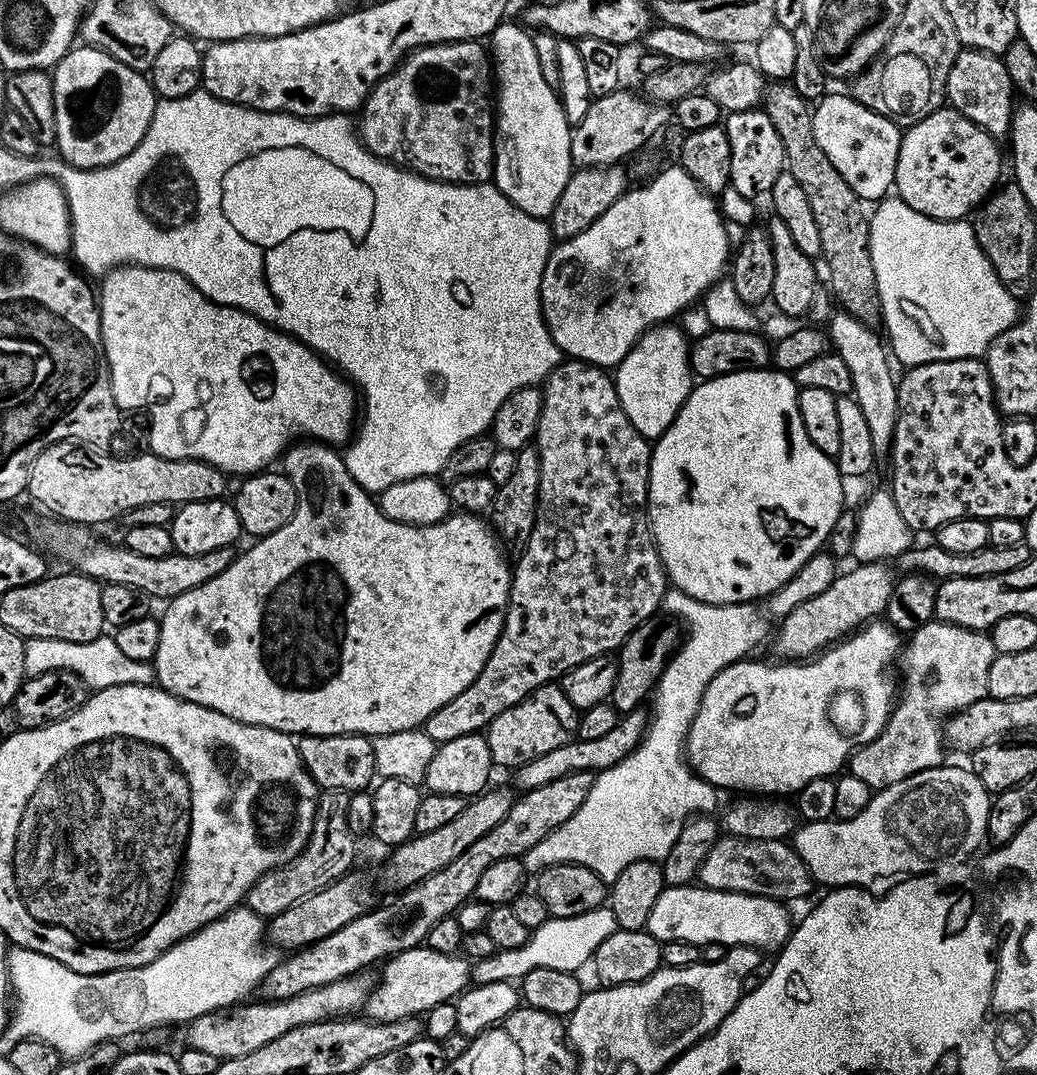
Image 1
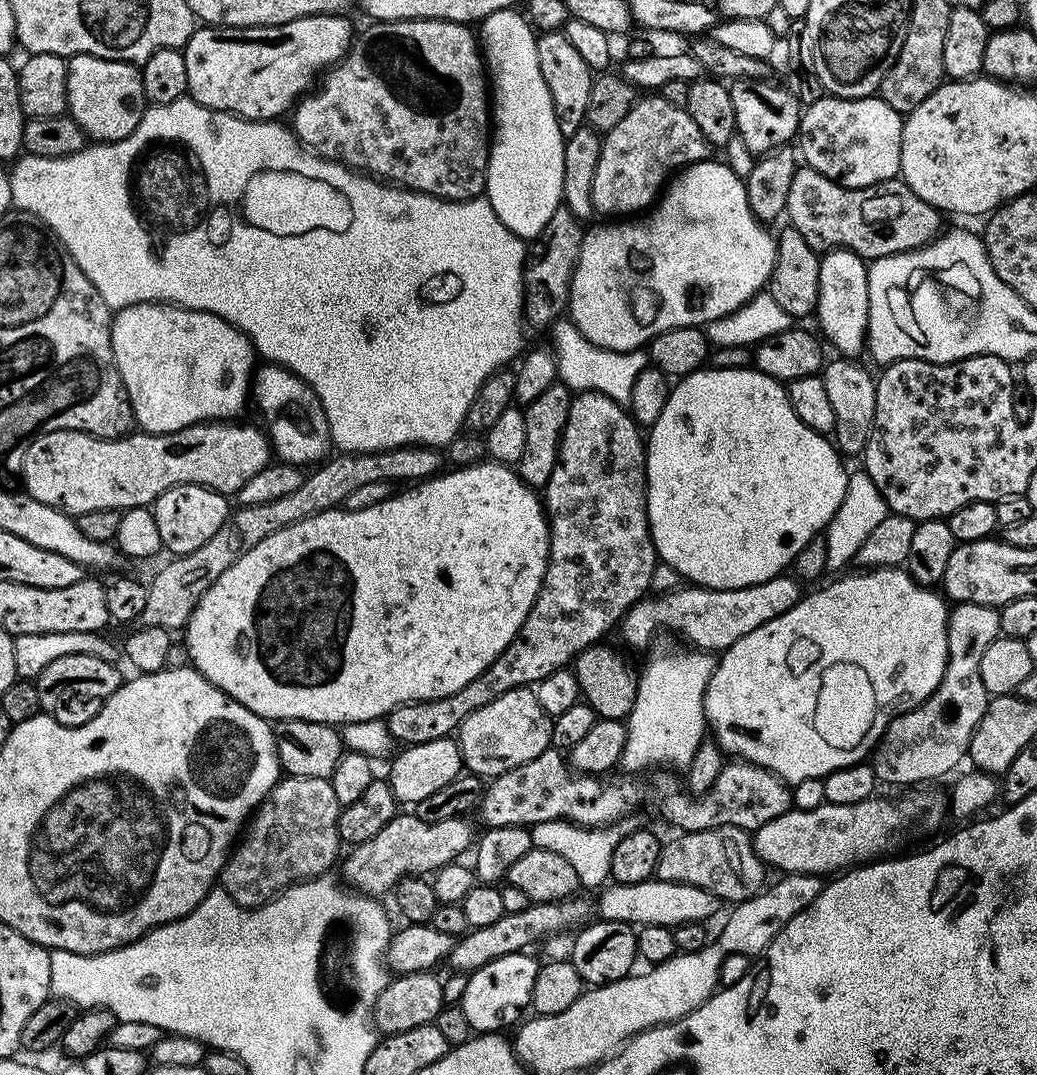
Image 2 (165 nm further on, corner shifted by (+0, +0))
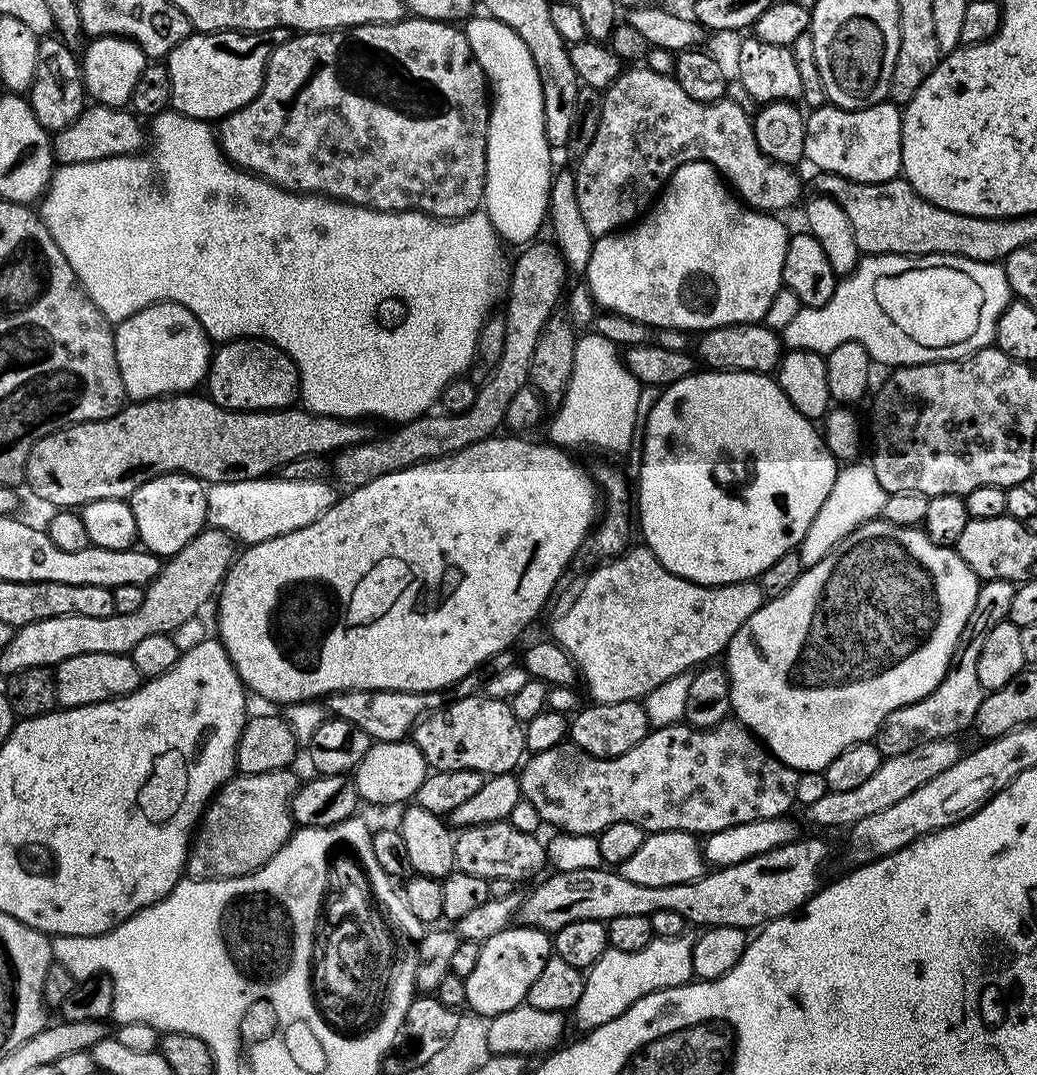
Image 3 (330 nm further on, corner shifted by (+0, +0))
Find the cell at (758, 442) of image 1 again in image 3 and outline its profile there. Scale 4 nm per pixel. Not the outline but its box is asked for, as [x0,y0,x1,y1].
[638,370,838,585]

